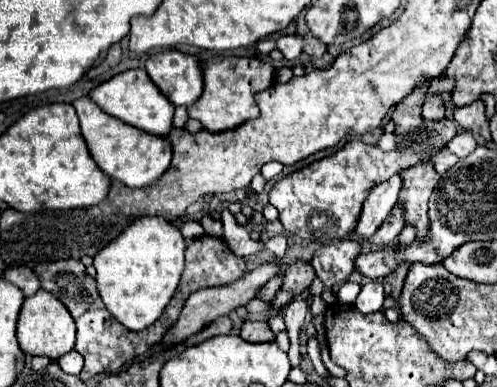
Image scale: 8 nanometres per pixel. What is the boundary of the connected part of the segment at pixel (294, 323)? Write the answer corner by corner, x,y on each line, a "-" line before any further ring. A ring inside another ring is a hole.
301,298
301,300
291,300
287,310
285,310
285,324
289,328
289,338
291,338
291,348
289,348
289,360
291,360
291,366
297,368
299,366
299,360
301,360
301,354
299,354
299,330
301,330
301,324
305,320
305,314
307,314
307,300

